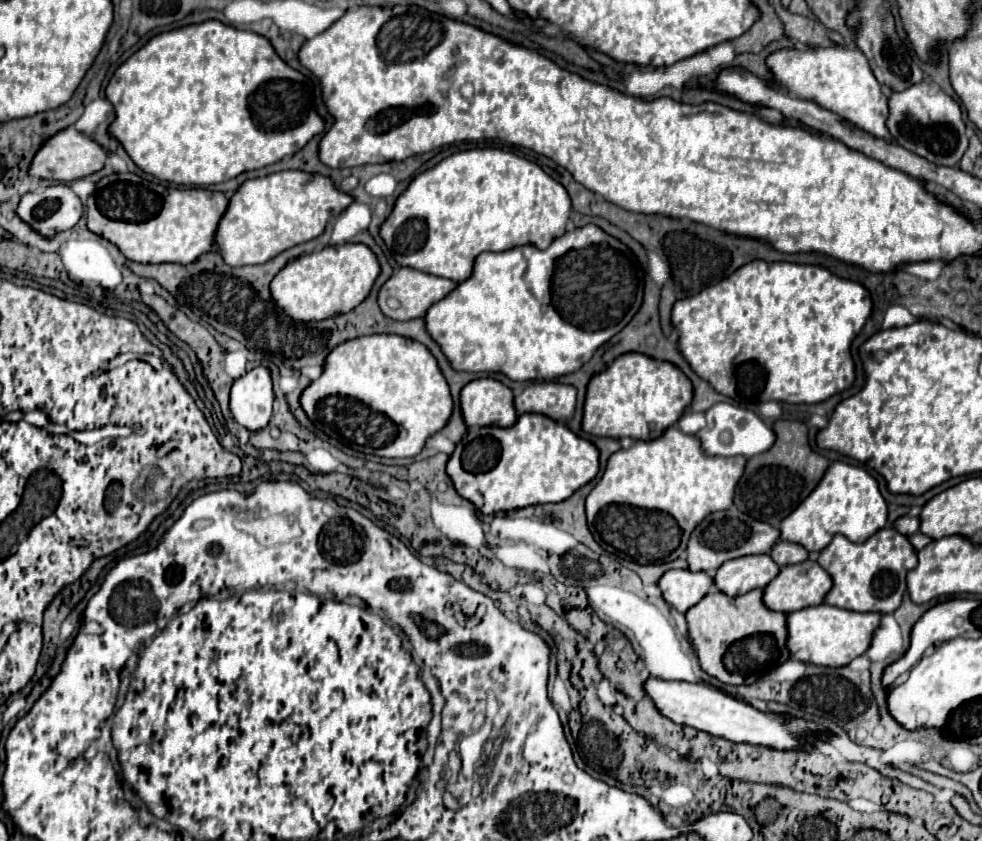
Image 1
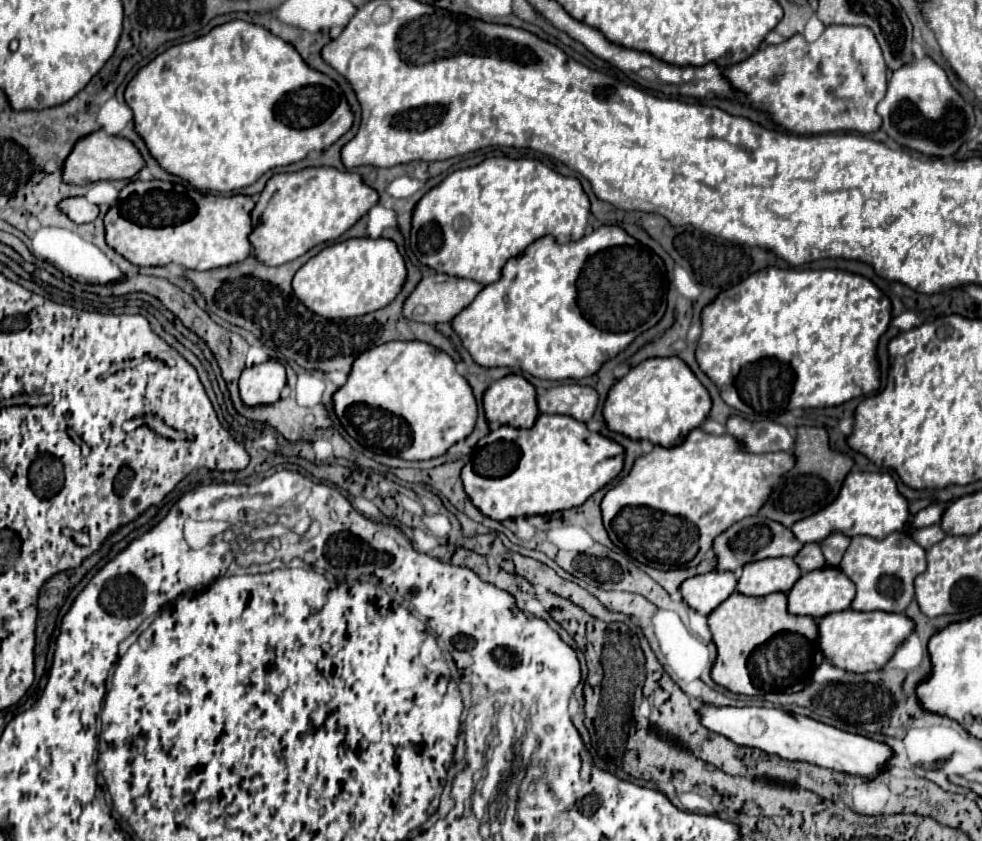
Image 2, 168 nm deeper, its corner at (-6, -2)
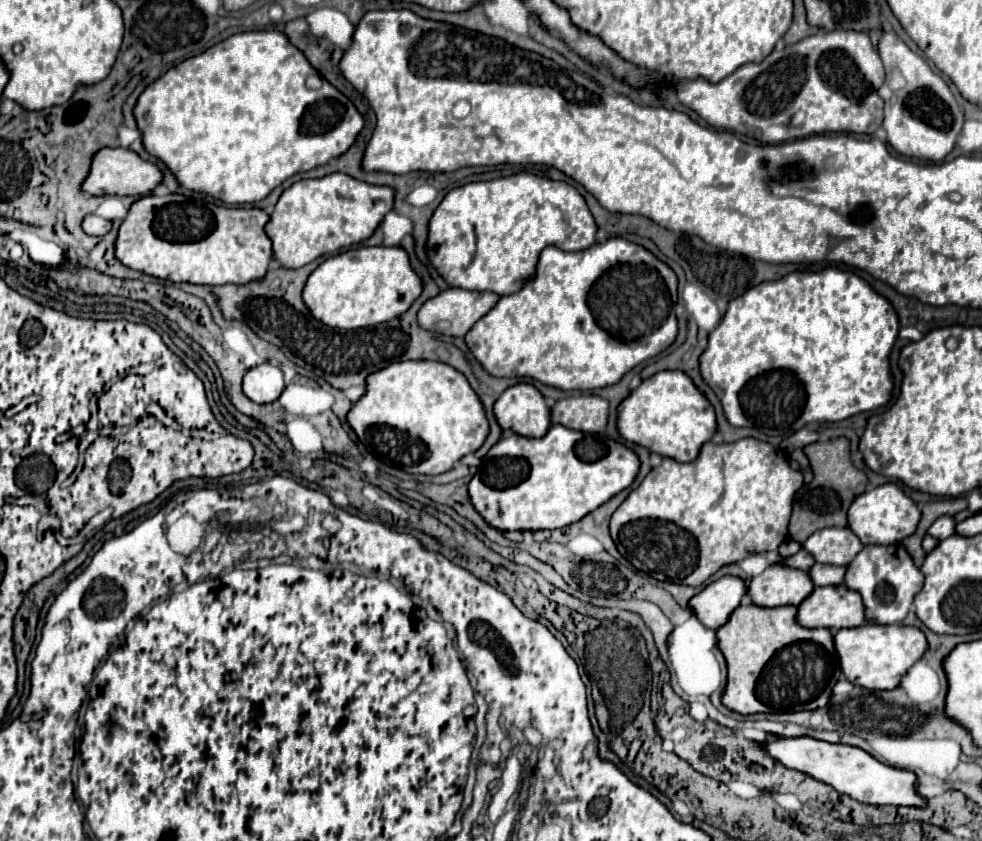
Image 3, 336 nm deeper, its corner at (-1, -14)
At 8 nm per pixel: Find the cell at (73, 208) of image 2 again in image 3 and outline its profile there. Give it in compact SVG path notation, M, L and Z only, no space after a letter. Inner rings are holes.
M88 214L88 218L84 218L84 222L82 222L82 230L90 236L104 236L110 228L112 228L110 220L104 220L96 214Z

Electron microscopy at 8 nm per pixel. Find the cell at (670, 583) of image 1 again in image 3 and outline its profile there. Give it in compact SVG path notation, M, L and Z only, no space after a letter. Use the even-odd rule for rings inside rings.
M722 576L716 582L708 584L702 592L690 598L688 608L706 628L720 628L726 624L730 614L740 606L742 596L746 594L746 582L736 576Z

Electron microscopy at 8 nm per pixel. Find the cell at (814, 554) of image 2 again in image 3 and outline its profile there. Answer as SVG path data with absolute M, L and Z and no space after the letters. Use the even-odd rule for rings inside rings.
M814 564L808 574L812 578L812 582L816 586L836 586L836 584L842 584L844 582L844 574L846 568L840 568L840 566L830 566L830 564Z

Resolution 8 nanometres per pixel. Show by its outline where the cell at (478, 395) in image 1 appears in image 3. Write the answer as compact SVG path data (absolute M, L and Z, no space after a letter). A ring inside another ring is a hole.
M514 384L500 394L494 416L504 432L528 438L542 438L550 428L550 414L544 396L532 384Z

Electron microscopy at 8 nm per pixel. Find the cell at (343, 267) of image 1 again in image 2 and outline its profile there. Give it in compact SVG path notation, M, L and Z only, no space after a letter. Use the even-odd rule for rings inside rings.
M349 238L323 248L293 278L293 290L323 318L355 318L385 308L401 292L407 266L397 244L387 238Z

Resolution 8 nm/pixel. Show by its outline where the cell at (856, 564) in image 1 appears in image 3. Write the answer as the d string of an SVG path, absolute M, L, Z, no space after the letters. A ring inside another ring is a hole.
M900 544L890 546L864 546L856 558L848 564L844 584L850 590L860 592L864 614L868 622L876 624L898 624L906 618L914 596L924 584L924 574L914 566L912 556Z

